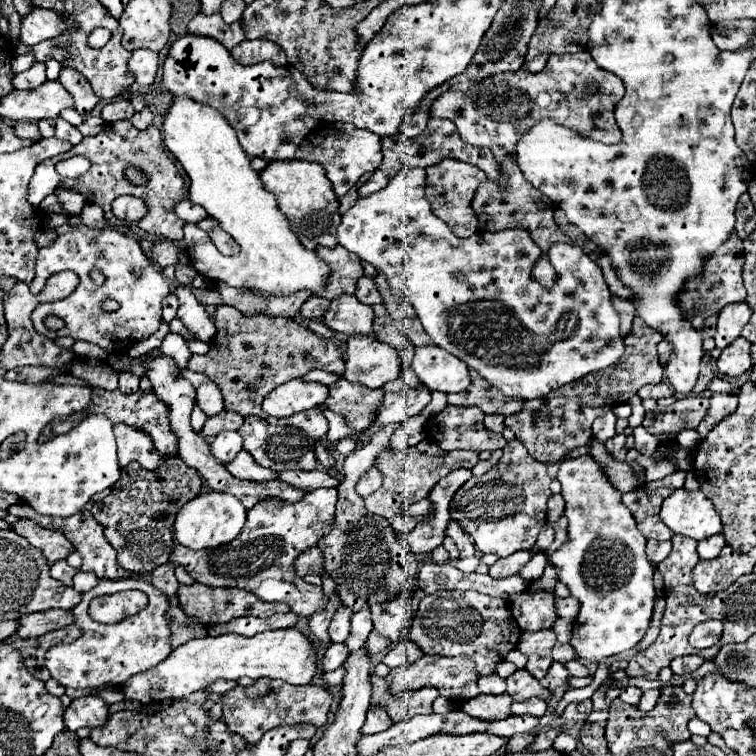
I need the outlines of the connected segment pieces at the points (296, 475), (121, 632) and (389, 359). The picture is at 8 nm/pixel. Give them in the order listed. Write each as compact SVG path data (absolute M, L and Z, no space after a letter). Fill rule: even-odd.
M314 470L314 472L280 472L278 474L278 480L302 490L302 492L308 492L308 490L316 490L316 488L336 488L340 484L338 478L332 478L328 476L326 472L322 470Z
M124 578L124 580L100 580L96 588L82 592L82 600L70 610L74 624L82 630L82 636L74 642L56 642L46 652L46 668L50 676L66 688L100 688L100 686L118 686L124 684L134 674L146 672L166 660L172 652L172 618L168 614L170 600L154 584L142 578ZM122 590L142 590L148 596L148 606L140 612L126 616L114 624L100 624L88 616L88 606L92 598L104 594L116 594Z
M352 334L346 342L346 372L344 378L350 382L360 382L368 388L382 388L386 382L398 378L400 374L400 356L394 346L380 342L370 334Z

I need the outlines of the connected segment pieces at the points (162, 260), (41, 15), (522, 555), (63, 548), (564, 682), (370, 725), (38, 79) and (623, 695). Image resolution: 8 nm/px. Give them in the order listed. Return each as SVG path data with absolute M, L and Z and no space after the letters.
M160 242L160 244L156 244L156 246L152 248L152 262L156 262L160 268L176 266L176 264L178 264L176 252L178 252L178 244Z
M32 8L20 22L20 42L24 46L36 46L42 40L54 38L70 28L68 20L60 14L44 8Z
M518 550L514 554L510 554L508 558L500 558L496 564L490 566L490 574L496 578L504 578L504 576L512 576L518 574L520 568L532 558L532 554L528 550Z
M20 520L18 524L12 526L20 536L24 536L32 546L40 548L42 554L46 556L48 564L54 564L62 558L66 558L66 554L74 548L66 536L58 530L48 530L48 528L42 528L40 524L32 522L32 520Z
M554 662L552 666L550 666L550 670L548 670L548 674L542 678L542 684L546 684L546 688L552 692L552 694L556 694L556 696L564 696L566 692L568 692L568 678L570 678L570 674L568 674L568 670L566 670L566 666L564 664L560 664L560 662Z
M370 708L366 714L366 722L362 726L362 734L378 734L382 730L388 730L393 722L382 708Z
M34 64L32 68L28 68L26 72L20 72L20 74L14 74L12 78L12 86L14 88L38 88L46 82L46 66L44 64Z
M628 686L628 688L620 690L620 700L626 702L626 704L634 704L636 706L638 700L640 700L640 696L642 696L642 690L638 690L634 686Z

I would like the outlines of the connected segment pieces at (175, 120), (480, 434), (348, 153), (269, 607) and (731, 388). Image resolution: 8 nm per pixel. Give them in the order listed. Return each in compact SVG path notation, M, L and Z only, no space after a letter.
M186 96L174 98L164 114L162 136L164 146L178 158L190 176L188 200L200 204L210 218L216 218L222 230L228 230L242 248L236 256L222 256L204 230L196 224L186 224L184 246L198 274L210 280L224 280L234 288L250 288L274 296L286 296L302 288L314 294L322 290L328 278L328 266L314 250L302 248L278 210L276 198L264 190L260 174L250 168L250 156L244 154L234 128L216 108Z
M446 406L430 422L432 424L430 438L446 452L450 452L450 450L476 450L476 452L492 450L494 452L498 448L504 448L506 446L504 436L496 434L492 430L486 430L482 420L484 420L484 412L478 406Z
M322 122L302 140L302 146L298 146L294 158L322 164L328 174L328 180L334 186L334 194L342 196L358 182L358 178L380 168L382 164L380 146L382 146L380 138L376 134L370 134L368 130L360 130L344 122Z
M194 582L190 586L180 584L178 600L180 600L180 606L184 608L186 614L198 614L198 618L202 618L202 624L206 624L206 626L222 624L222 622L228 622L228 620L238 618L238 616L260 616L260 618L266 618L266 616L276 614L276 612L290 612L290 606L262 602L260 598L250 594L248 590L240 590L240 588L212 588L212 586L204 586L204 584L198 584L198 582Z
M720 376L718 378L714 378L714 382L710 382L708 384L708 390L710 392L738 392L738 386L734 386L734 384L730 384L728 380L722 380Z

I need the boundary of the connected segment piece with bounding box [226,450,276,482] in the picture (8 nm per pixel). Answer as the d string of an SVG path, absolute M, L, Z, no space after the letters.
M242 450L234 460L230 460L226 464L226 470L236 476L236 478L244 478L244 480L254 480L254 482L262 482L262 480L274 480L274 470L266 470L264 466L258 466L258 462L254 462L254 458Z

